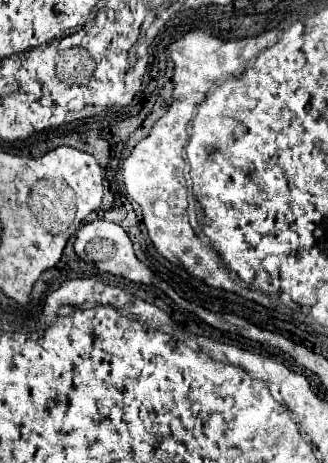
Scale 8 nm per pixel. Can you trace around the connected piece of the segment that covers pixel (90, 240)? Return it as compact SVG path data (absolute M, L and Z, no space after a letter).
M94 220L94 222L84 224L76 234L74 252L78 254L82 262L94 264L102 272L110 272L114 276L122 276L122 278L128 278L132 282L142 282L142 284L148 284L152 278L152 272L136 258L128 234L118 224L112 224L106 220Z

